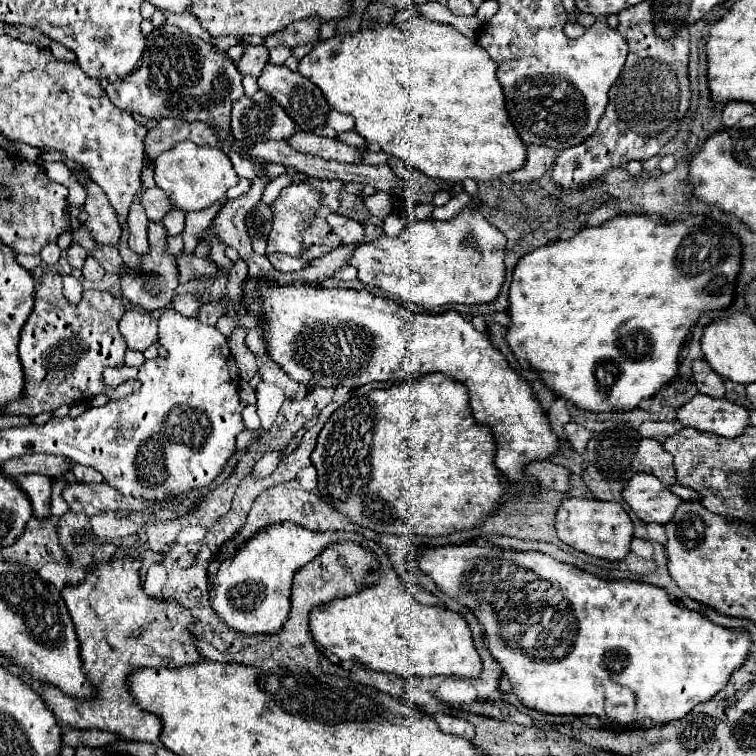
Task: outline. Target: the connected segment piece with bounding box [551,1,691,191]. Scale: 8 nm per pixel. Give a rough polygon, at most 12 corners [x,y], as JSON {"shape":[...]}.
{"shape":[[653,1],[619,15],[629,43],[597,131],[551,167],[567,191],[645,161],[691,101],[689,31]]}

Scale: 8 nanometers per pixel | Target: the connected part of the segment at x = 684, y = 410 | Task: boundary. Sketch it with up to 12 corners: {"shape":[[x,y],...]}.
{"shape":[[695,395],[677,409],[683,427],[737,437],[749,411]]}

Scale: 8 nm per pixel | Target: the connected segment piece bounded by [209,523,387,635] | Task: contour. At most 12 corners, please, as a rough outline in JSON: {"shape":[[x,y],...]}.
{"shape":[[277,523],[211,581],[213,611],[235,631],[277,633],[291,579],[325,547],[357,533]]}

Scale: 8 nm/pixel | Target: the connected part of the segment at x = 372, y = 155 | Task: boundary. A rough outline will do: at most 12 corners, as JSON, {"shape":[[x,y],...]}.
{"shape":[[367,149],[361,157],[365,165],[387,163],[389,155]]}

